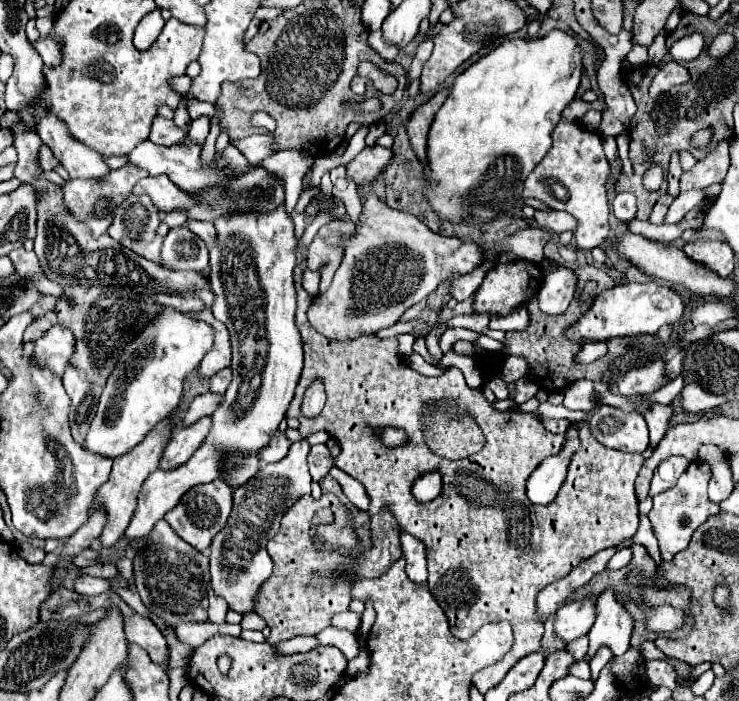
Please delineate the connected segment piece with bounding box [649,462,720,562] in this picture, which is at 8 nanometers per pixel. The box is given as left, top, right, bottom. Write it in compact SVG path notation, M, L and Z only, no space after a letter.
M691 462L691 466L681 474L679 482L673 488L669 488L653 498L653 508L649 512L649 520L653 524L653 532L655 532L655 536L659 540L659 548L661 548L661 558L665 562L671 562L677 552L687 548L693 532L710 516L719 513L719 505L708 500L707 490L710 478L711 472L705 462Z

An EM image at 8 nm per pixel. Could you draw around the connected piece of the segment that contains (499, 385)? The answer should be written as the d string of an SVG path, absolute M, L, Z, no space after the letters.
M499 376L489 378L489 380L485 382L485 388L487 388L487 390L491 390L491 392L497 396L497 400L505 400L505 398L509 398L507 384L505 384L505 382L503 382Z

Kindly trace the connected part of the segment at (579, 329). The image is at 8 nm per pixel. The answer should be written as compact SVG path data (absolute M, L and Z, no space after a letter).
M653 280L645 284L631 282L627 286L615 286L595 296L591 310L579 322L575 322L565 336L577 342L579 340L589 342L589 340L609 340L615 336L657 334L657 330L665 324L679 324L683 312L685 312L685 304L673 288L661 286L659 282Z

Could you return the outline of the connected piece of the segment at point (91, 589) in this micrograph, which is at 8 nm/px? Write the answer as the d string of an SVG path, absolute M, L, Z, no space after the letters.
M81 576L75 582L75 590L79 594L87 594L87 596L99 596L103 592L109 592L109 580L107 578L95 578L95 576Z

